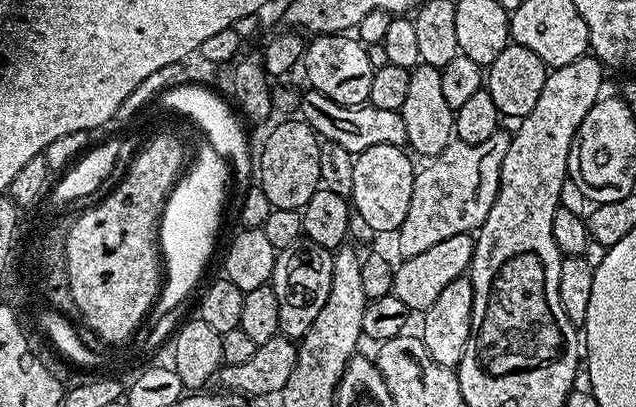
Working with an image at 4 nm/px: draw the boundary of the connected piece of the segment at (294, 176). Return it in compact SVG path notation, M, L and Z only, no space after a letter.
M303 119L286 120L280 123L266 138L264 148L258 154L258 186L270 199L273 208L302 210L313 197L317 188L321 185L320 172L322 170L322 160L320 158L320 138L316 135Z

